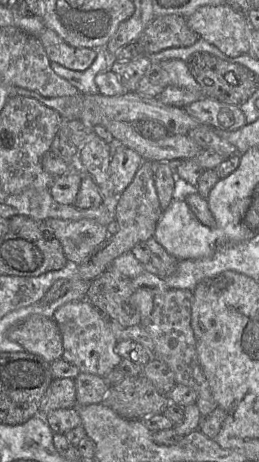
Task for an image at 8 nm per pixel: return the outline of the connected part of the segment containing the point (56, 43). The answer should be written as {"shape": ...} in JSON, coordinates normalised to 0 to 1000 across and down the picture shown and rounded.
{"shape":[[[181,58],[147,82],[197,134],[274,152],[324,154],[351,143],[375,123],[375,113],[363,106],[278,102],[212,67]]]}

